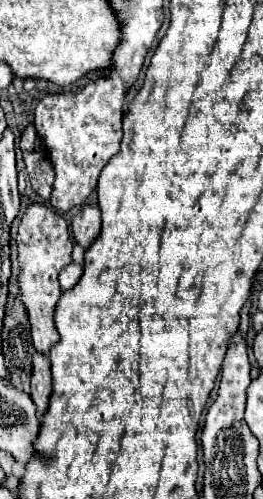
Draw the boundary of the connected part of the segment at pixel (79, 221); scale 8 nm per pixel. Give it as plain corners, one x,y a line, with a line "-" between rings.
85,205
71,221
73,225
73,237
75,243
79,243
81,247
89,247
101,229
101,211
99,205

